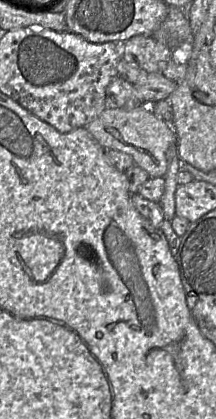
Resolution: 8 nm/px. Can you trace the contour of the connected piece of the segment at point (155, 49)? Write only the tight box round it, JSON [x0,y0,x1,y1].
[114,35,173,73]

